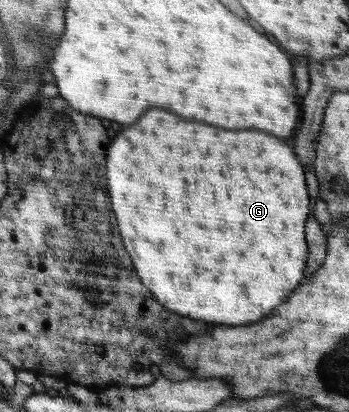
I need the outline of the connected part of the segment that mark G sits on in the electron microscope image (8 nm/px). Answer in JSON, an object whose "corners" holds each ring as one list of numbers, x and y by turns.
{"corners":[[150,109,146,111,134,127,128,127,120,133,108,151,106,167,108,167,108,191,110,191,110,205,118,219,118,229,122,235,122,243,134,263,136,275,140,281,152,291,154,299,166,307,166,309,178,309,176,313,192,317,192,319,204,319,204,321,216,321,226,325,242,326,248,321,258,321,274,307,278,307,284,299,290,297,292,289,300,285,304,277,304,267,308,259,308,247,304,239,304,225,308,219,308,191,302,167,298,159,294,157,292,149,278,137,268,135,264,131,248,129,248,131,226,131,218,129,214,125,202,125,196,121,186,121,174,113,162,111,162,109]]}

